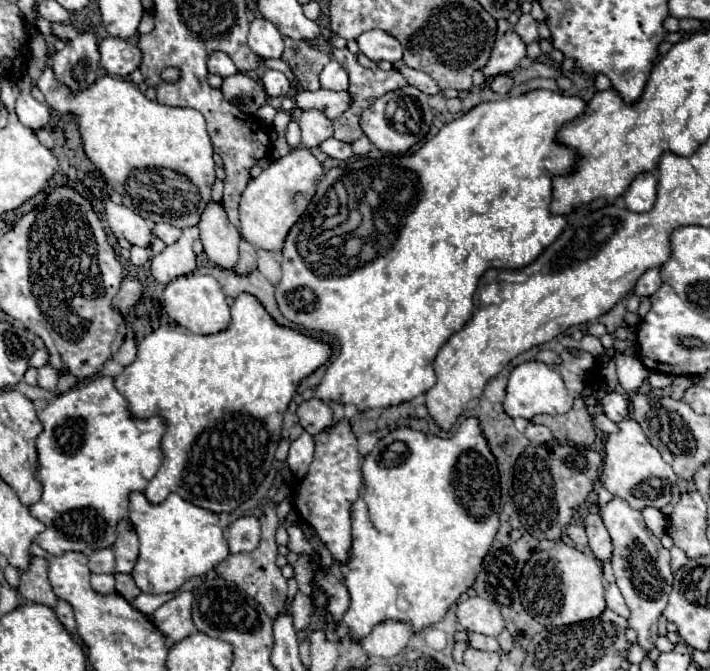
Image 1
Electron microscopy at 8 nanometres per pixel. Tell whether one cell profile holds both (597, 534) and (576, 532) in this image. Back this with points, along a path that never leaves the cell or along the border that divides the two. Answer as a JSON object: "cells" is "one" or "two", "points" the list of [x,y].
{"cells":"two","points":[[581,522],[583,525],[585,525],[585,529],[587,532],[589,544],[588,550]]}

